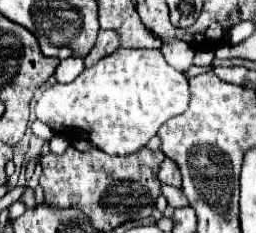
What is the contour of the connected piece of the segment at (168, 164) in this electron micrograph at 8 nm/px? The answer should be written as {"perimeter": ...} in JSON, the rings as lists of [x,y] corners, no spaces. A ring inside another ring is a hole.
{"perimeter":[[[165,158],[163,164],[159,166],[159,180],[171,186],[177,186],[177,188],[181,186],[181,172],[171,158]]]}

